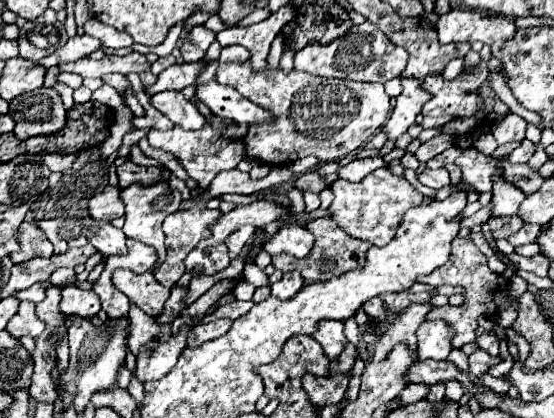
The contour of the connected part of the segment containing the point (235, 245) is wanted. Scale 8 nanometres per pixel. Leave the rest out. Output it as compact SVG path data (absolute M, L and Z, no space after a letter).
M244 225L242 229L238 229L236 233L232 233L230 237L226 237L226 245L228 245L228 251L230 251L230 259L238 257L238 253L244 249L244 245L250 241L254 233L254 227L252 225Z

